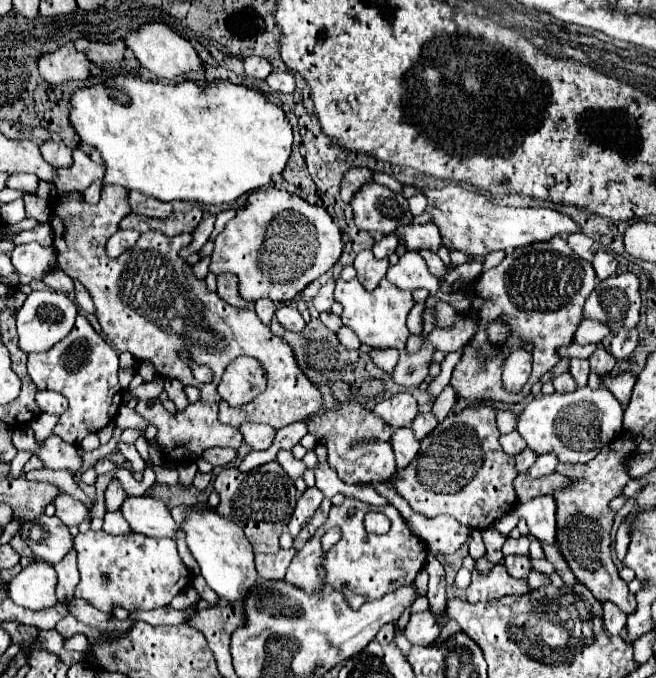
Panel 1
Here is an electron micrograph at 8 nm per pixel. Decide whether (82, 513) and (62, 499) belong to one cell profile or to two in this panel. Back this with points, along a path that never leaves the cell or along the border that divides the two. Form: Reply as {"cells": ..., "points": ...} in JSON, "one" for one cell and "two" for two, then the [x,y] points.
{"cells":"one","points":[[72,510]]}

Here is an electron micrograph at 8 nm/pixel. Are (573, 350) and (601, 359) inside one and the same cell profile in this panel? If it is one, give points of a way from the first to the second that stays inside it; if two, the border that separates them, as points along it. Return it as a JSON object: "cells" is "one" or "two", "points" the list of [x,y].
{"cells":"two","points":[[588,359],[594,353],[594,350],[598,346],[601,346],[602,344]]}

